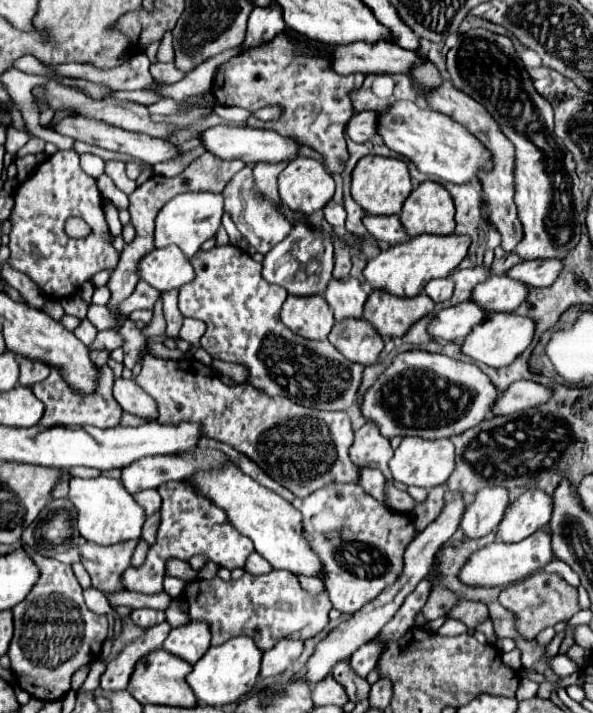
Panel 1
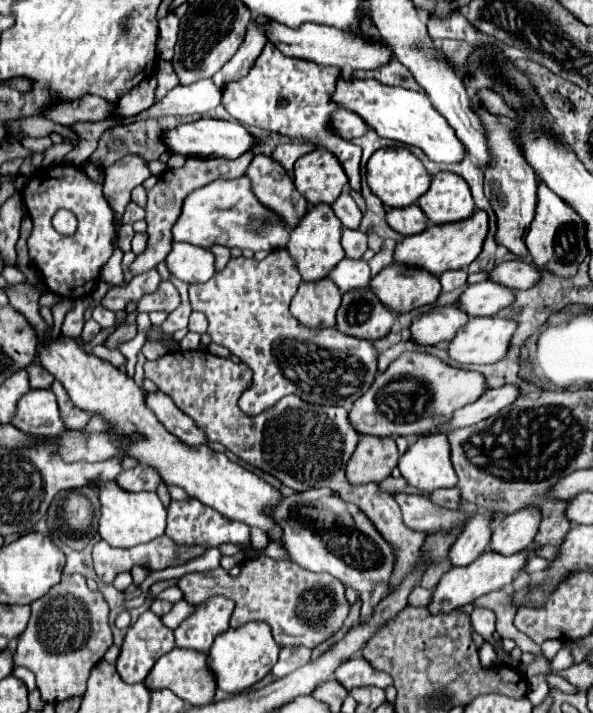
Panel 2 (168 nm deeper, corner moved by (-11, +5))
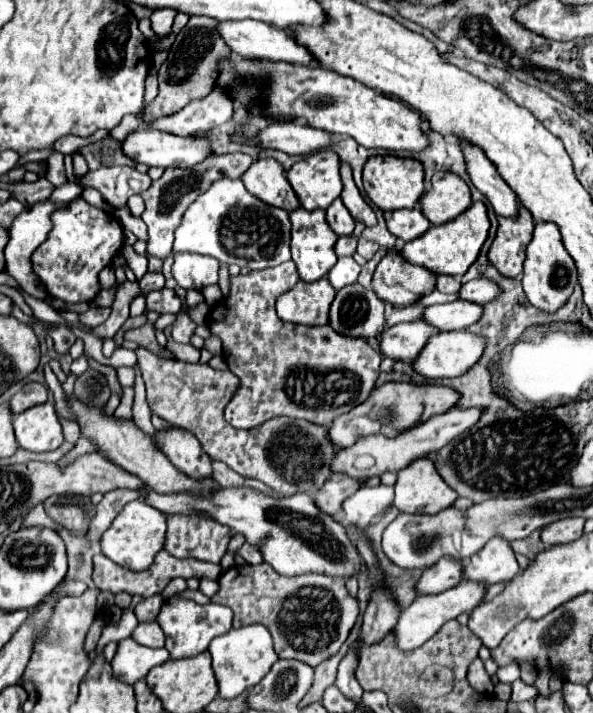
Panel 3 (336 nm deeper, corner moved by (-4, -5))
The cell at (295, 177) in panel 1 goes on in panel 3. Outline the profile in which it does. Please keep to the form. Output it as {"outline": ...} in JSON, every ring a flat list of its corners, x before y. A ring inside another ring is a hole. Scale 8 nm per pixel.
{"outline":[[331,150,313,152,291,166,287,180,305,210,325,210,343,188,339,178,339,156]]}

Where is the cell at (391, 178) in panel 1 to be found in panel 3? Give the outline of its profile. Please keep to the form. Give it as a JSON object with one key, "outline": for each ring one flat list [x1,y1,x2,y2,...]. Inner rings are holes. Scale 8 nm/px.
{"outline":[[371,156,363,168,363,186,369,200,381,210,401,210,401,208,415,208,419,196,423,194,423,166,419,160,413,158,399,158,399,156]]}

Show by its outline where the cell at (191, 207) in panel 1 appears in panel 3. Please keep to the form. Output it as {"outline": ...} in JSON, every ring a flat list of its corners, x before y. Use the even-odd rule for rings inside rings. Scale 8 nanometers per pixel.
{"outline":[[217,180,201,194,183,214,181,226,175,232,175,252,195,252,213,256,223,264,249,266,263,270,291,260,289,252,289,214,257,200,247,192,241,180]]}

